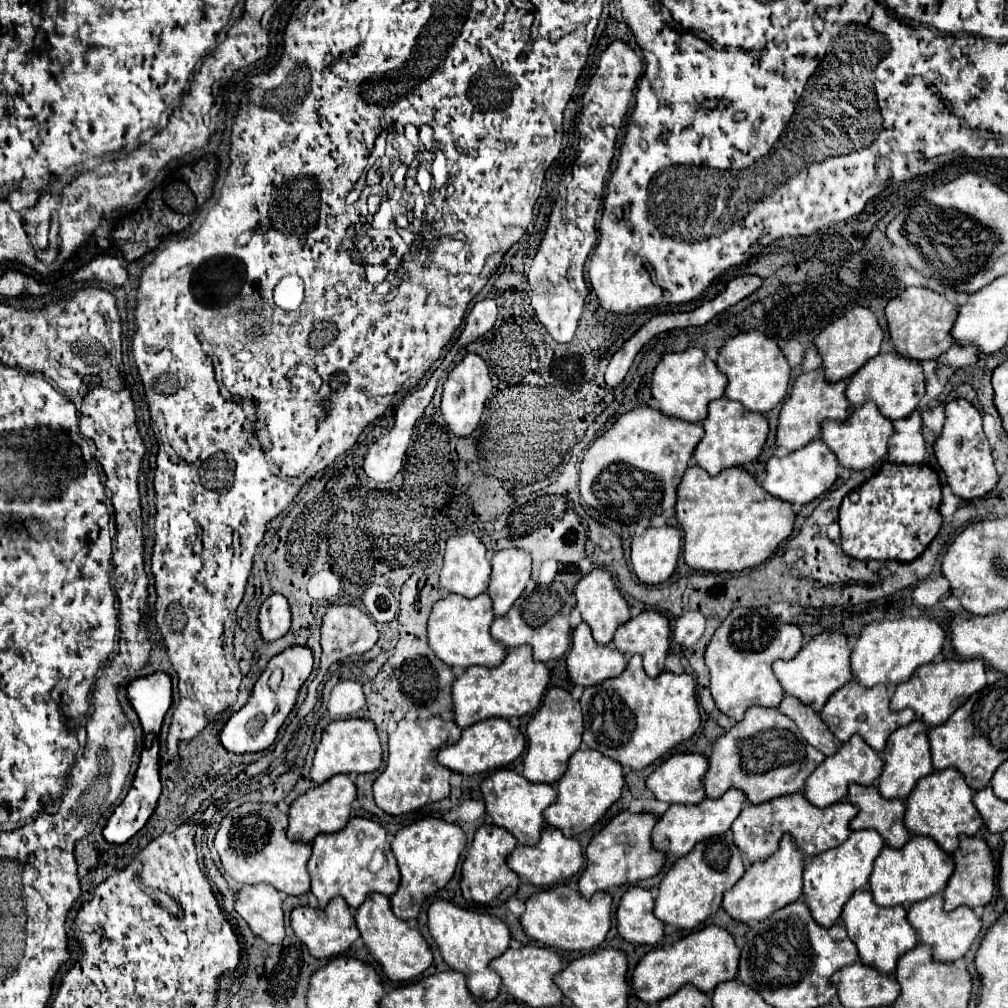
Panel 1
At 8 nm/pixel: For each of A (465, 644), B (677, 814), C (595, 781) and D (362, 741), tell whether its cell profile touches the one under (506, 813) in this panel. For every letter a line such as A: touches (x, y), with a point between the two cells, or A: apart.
A: apart
B: apart
C: touches (549, 805)
D: apart

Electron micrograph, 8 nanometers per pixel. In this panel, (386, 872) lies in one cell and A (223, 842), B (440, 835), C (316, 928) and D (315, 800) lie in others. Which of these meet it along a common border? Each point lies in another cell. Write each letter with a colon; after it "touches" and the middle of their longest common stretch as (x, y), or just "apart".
A: touches (307, 868)
B: touches (397, 865)
C: touches (331, 899)
D: touches (331, 832)

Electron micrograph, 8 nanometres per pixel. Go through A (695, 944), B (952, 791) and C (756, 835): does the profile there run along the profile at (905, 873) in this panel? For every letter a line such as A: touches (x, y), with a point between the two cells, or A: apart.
A: apart
B: touches (935, 842)
C: apart

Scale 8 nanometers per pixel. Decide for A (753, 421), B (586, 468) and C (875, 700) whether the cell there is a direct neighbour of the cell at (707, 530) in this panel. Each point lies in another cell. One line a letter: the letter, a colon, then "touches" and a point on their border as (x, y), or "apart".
A: touches (713, 475)
B: touches (679, 482)
C: apart

